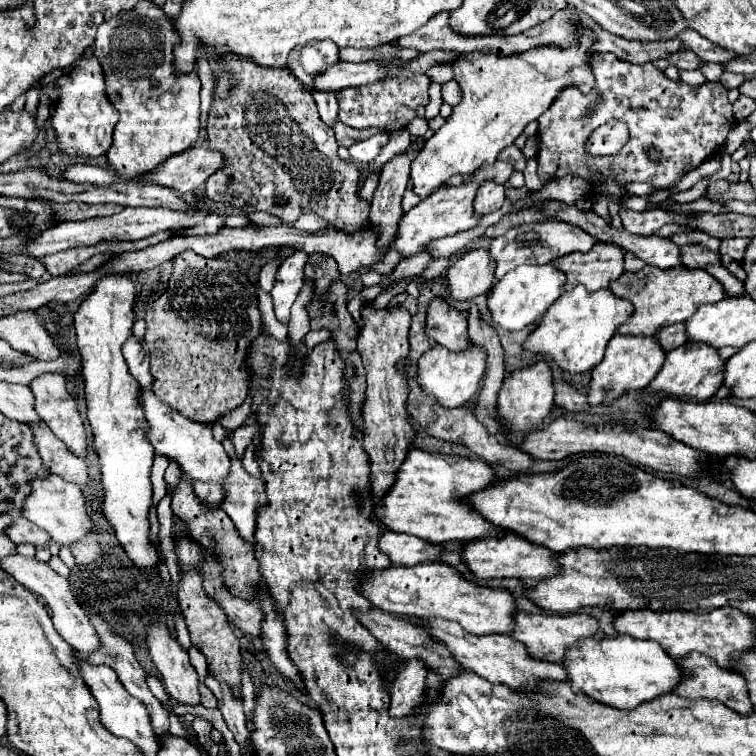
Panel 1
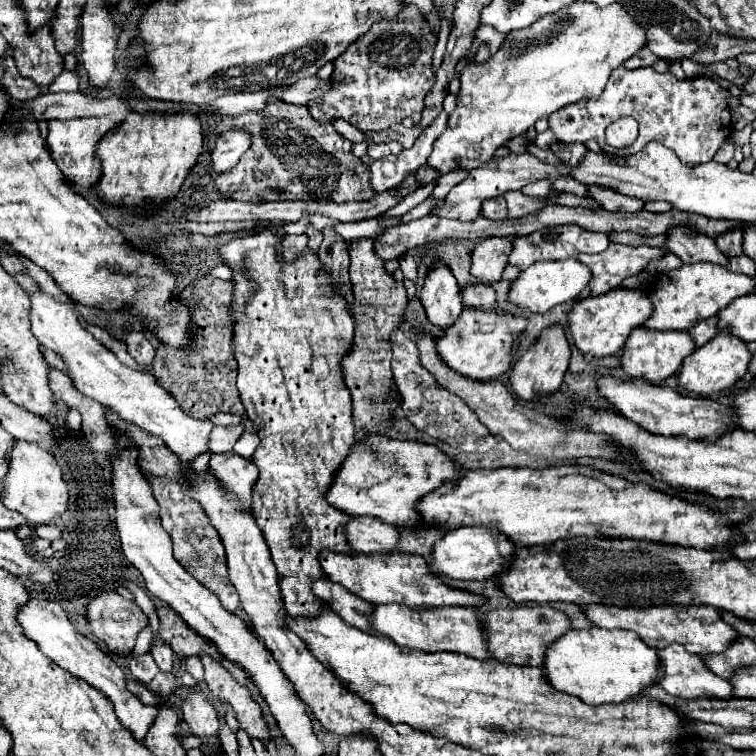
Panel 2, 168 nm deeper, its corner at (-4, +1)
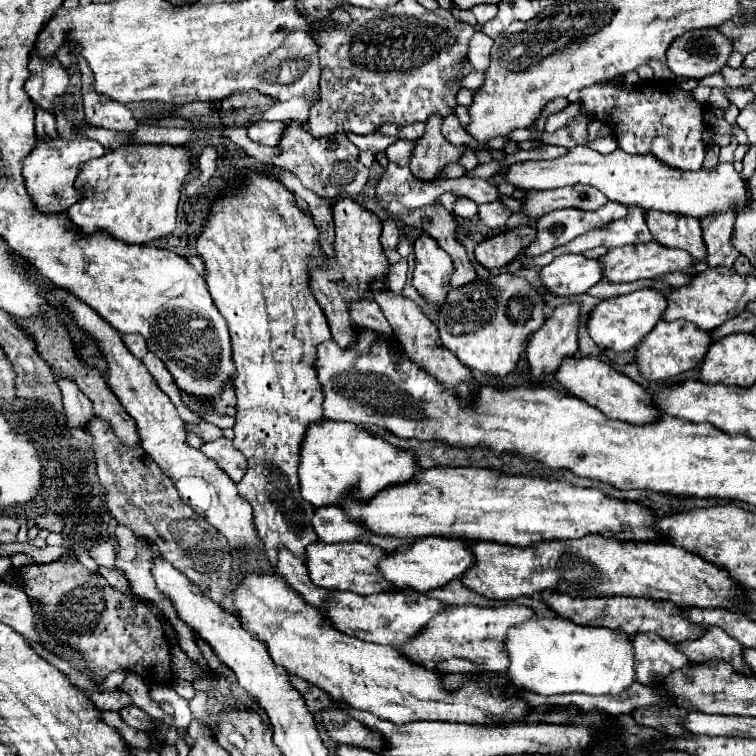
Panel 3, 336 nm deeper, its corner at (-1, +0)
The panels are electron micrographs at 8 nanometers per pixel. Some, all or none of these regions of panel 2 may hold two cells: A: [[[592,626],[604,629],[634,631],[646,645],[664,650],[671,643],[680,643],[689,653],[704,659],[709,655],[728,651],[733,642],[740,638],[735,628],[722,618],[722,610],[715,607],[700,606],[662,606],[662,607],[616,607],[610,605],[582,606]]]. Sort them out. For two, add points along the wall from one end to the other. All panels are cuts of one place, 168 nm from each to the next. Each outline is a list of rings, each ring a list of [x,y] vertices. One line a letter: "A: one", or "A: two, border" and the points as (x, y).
A: one

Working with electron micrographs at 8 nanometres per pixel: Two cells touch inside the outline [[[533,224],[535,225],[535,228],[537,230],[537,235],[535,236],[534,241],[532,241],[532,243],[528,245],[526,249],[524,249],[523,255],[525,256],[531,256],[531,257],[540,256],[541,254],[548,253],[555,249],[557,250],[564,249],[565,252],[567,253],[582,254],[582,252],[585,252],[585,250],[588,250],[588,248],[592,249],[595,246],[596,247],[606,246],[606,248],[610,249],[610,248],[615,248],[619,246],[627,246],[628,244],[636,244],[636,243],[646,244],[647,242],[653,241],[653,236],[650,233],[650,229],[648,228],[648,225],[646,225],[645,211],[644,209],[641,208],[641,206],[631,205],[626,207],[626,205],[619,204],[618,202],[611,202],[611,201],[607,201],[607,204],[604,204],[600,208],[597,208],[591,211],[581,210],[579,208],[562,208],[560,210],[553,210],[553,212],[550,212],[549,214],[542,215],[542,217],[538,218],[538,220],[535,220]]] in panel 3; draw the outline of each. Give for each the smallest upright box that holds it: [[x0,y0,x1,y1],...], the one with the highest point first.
[[523,201,628,257],[564,205,653,254]]

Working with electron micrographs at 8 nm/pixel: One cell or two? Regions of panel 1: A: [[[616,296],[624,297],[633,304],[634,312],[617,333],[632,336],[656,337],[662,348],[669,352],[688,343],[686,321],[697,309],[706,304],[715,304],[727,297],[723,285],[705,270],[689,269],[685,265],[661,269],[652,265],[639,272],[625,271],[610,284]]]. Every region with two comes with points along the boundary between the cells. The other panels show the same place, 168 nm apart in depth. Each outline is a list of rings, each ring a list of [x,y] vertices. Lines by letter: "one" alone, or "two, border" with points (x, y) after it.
A: two, border (685, 322), (681, 321), (666, 325), (656, 336)

